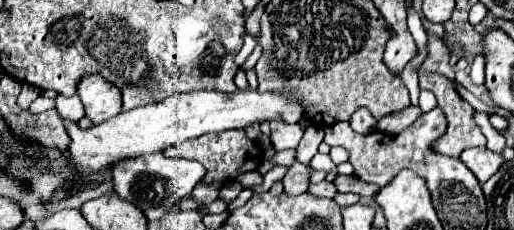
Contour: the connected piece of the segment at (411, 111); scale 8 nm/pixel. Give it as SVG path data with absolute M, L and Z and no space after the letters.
M410 105L399 112L387 115L387 117L391 117L391 121L389 121L389 119L381 119L381 121L379 121L379 127L387 127L389 133L397 133L399 129L409 127L421 114L422 112L419 106Z

